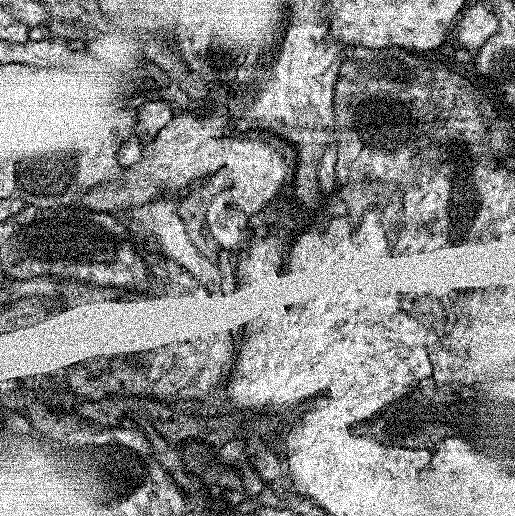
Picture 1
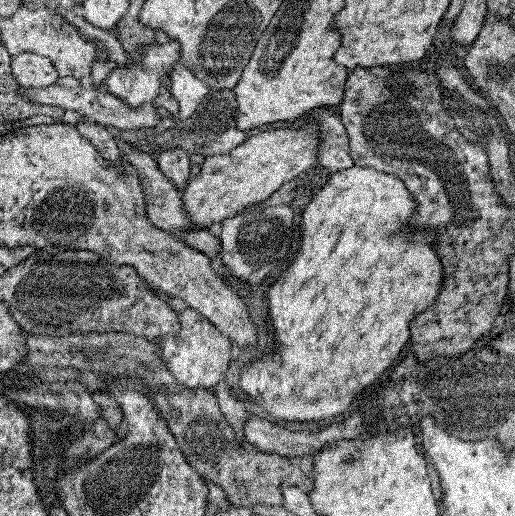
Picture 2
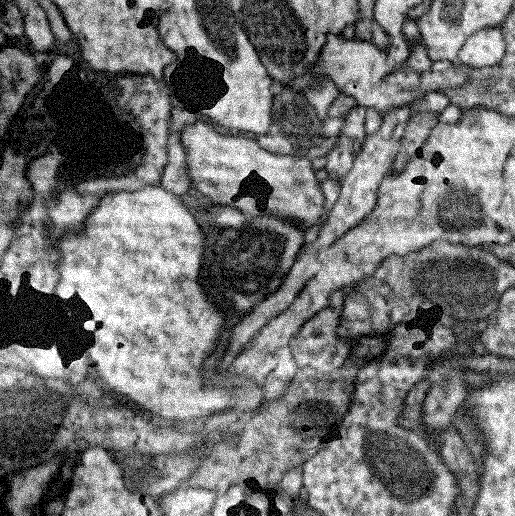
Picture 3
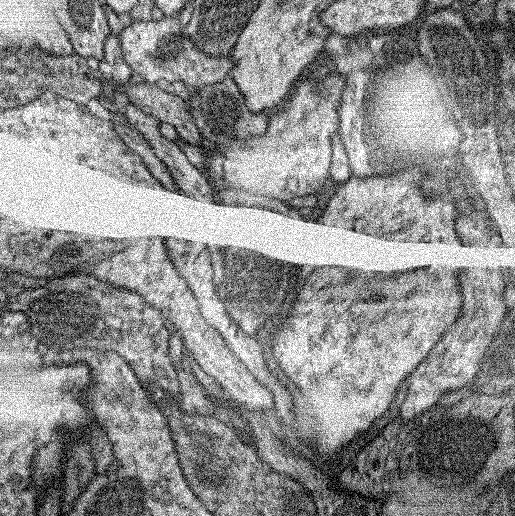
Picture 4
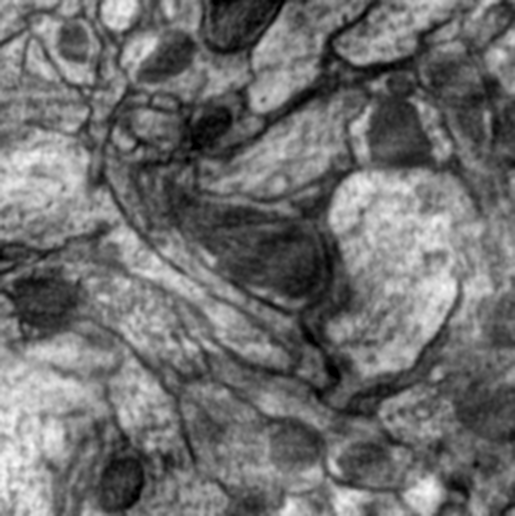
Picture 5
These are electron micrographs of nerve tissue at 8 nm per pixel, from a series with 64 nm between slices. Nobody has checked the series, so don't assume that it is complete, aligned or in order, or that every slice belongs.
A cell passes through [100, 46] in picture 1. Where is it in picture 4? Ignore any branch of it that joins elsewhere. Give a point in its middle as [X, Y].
[161, 52]

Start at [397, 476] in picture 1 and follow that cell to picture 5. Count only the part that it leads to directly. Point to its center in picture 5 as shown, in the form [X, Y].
[422, 495]

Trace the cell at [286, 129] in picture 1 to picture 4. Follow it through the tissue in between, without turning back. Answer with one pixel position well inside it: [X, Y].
[278, 40]

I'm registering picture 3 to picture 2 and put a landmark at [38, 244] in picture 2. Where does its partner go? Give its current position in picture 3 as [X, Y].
[479, 238]

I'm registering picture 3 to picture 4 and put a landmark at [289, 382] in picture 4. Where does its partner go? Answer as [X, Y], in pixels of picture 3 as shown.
[199, 358]

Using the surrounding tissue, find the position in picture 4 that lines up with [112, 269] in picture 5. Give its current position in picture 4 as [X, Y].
[126, 289]

